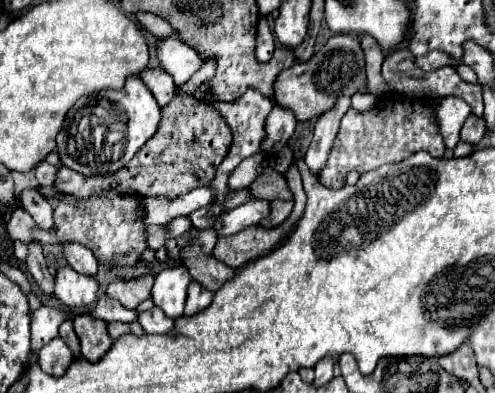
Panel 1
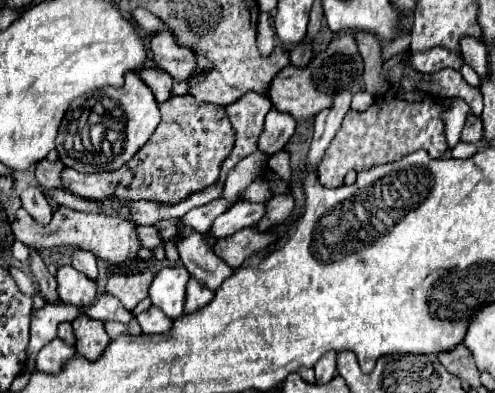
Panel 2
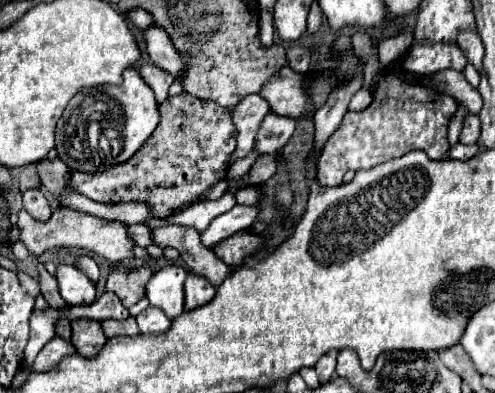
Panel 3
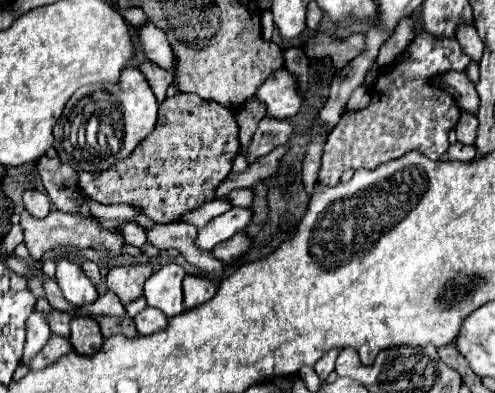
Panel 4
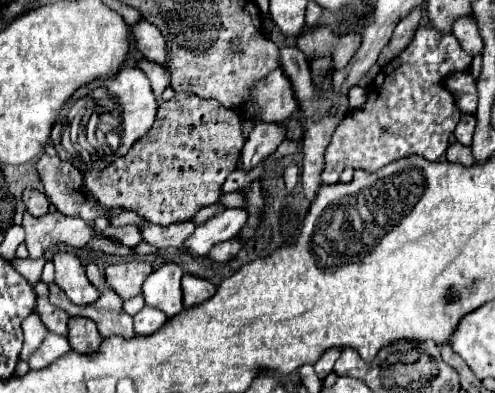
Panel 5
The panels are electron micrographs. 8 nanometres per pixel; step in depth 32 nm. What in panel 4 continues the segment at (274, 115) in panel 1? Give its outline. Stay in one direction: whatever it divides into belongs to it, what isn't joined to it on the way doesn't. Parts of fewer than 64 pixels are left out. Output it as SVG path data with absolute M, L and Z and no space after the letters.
M266 116L260 122L260 126L258 126L258 130L254 134L254 140L250 144L250 150L246 154L250 164L256 158L260 158L260 156L268 154L270 150L278 148L280 144L286 144L290 134L292 134L292 130L294 130L294 126L292 126L290 120L276 120L272 116Z

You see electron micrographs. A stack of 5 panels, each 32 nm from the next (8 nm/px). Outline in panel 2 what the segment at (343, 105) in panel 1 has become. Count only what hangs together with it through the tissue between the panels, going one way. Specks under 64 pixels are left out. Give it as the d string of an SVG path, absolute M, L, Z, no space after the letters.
M358 86L352 88L352 92L340 92L340 96L336 96L332 108L326 108L324 112L316 114L316 126L314 126L314 138L308 150L308 158L306 164L310 170L316 170L328 150L328 144L332 142L332 138L336 136L340 122L344 118L344 114L350 110L350 98L352 94L358 90Z

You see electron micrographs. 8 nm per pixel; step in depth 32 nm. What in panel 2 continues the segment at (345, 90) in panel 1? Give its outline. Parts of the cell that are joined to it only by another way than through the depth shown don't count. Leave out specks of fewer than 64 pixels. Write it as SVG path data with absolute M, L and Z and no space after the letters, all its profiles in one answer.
M340 34L332 38L330 44L318 56L314 56L308 66L290 66L280 70L276 80L272 80L272 88L268 88L268 98L274 108L280 108L280 112L288 112L296 120L308 120L314 118L320 110L330 108L338 92L350 90L354 82L362 82L362 74L364 62L358 54L354 34Z

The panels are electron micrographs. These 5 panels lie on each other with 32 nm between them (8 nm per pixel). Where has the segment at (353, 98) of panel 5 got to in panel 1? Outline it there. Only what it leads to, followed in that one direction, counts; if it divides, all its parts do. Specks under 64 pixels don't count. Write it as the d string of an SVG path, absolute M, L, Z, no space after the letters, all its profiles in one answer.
M356 94L356 96L352 96L352 108L356 112L368 112L368 110L372 110L372 106L376 102L378 102L378 98L372 96L372 94Z

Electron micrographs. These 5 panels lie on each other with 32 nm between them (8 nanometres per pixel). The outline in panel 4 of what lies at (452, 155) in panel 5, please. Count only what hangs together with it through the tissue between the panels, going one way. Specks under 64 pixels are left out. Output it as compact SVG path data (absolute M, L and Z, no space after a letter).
M460 142L452 144L448 148L448 158L450 160L462 160L462 162L470 162L476 158L476 146L464 146Z

